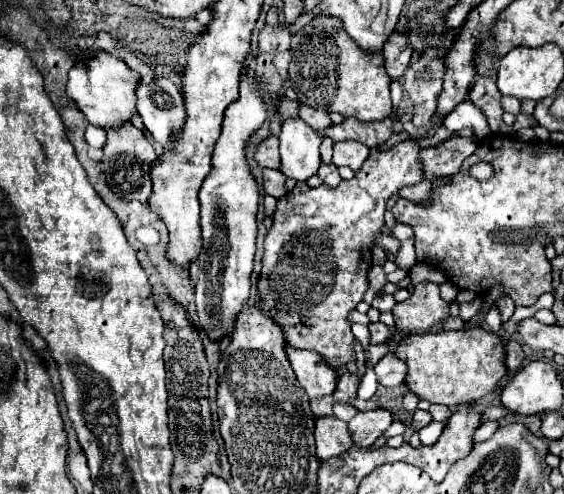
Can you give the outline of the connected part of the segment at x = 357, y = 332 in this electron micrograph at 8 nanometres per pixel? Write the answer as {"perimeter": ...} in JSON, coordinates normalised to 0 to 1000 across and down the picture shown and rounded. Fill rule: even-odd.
{"perimeter":[[[628,654],[622,658],[622,668],[626,670],[631,686],[640,694],[640,698],[644,698],[644,711],[651,711],[651,702],[658,698],[652,662],[647,658]]]}

